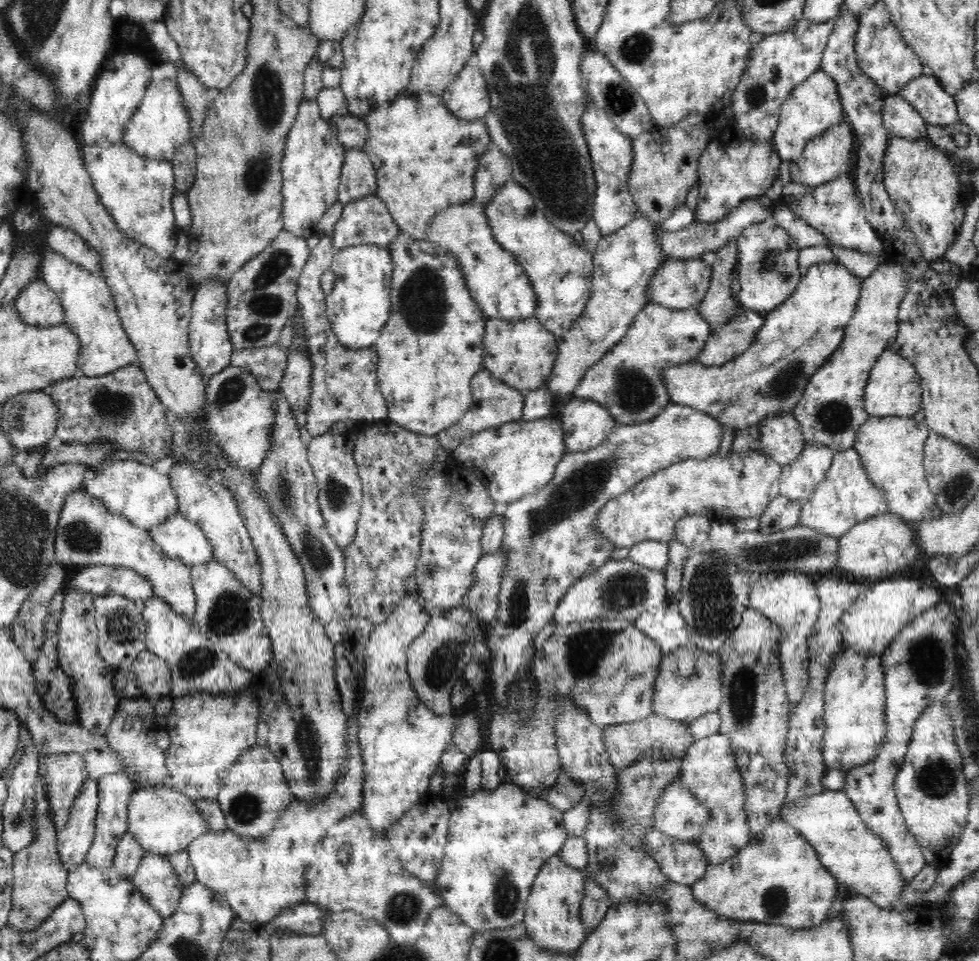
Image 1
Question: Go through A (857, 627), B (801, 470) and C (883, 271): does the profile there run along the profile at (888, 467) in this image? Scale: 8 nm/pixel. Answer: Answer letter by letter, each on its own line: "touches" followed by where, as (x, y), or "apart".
A: apart
B: apart
C: touches (859, 429)

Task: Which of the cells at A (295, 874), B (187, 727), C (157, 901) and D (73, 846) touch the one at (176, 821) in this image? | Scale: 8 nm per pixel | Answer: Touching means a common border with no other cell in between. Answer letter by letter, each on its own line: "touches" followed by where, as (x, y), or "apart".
A: touches (196, 838)
B: touches (179, 792)
C: touches (158, 854)
D: apart

